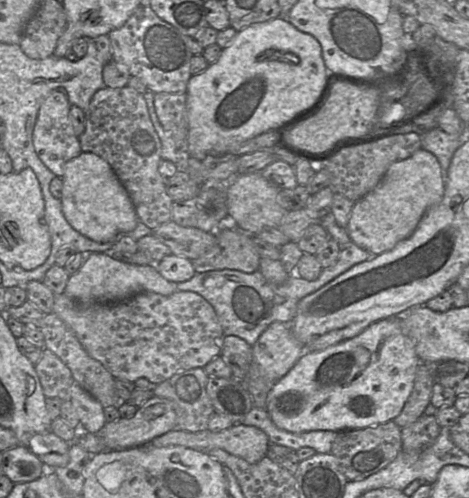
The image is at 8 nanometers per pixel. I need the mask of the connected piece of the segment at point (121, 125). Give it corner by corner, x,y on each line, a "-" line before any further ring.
130,87
98,90
85,110
85,130
78,137
81,152
93,153
104,159
126,189
138,219
150,229
171,221
173,200
166,192
166,186
158,171
161,161
161,141
151,121
143,94

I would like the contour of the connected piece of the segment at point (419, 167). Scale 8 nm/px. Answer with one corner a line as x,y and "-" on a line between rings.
420,148
409,158
393,163
380,183
354,203
346,227
351,241
373,256
393,249
414,232
430,207
441,202
444,188
441,166
429,151

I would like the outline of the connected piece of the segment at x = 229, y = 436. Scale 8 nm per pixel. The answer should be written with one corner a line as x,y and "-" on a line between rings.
234,424
222,431
188,432
172,430
154,438
144,446
184,446
198,451
222,449
248,463
259,462
267,454
270,441
261,429
243,424

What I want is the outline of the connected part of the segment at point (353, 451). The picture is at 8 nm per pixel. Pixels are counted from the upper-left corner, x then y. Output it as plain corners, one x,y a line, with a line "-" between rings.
389,421
363,429
337,432
330,453
337,459
338,466
348,481
359,481
385,468
401,451
401,428
394,421

